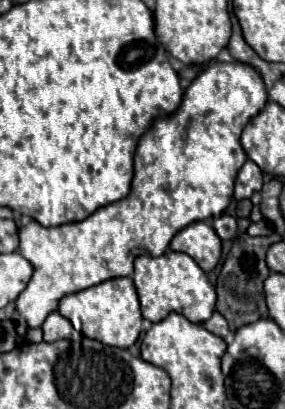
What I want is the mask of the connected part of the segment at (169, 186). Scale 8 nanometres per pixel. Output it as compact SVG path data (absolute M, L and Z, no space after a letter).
M214 62L200 72L182 96L178 110L166 118L156 118L152 126L142 134L134 157L134 176L128 198L122 198L108 208L116 208L120 218L116 224L108 220L108 208L100 208L96 214L82 222L70 222L54 228L44 228L36 220L20 228L20 254L34 264L34 274L24 292L16 298L16 310L26 320L28 328L38 328L50 312L58 308L58 300L66 294L96 286L104 280L130 276L134 272L134 258L142 254L162 256L170 246L174 234L198 220L210 220L220 216L232 200L234 180L238 170L246 162L240 134L248 120L256 116L268 102L264 80L252 64L246 62Z

